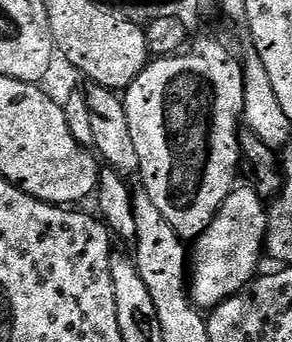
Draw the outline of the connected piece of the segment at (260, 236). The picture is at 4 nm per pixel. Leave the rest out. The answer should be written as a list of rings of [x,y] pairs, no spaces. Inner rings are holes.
[[[244,184],[244,187],[238,186],[235,187],[232,191],[232,194],[227,198],[226,201],[223,202],[222,208],[219,209],[216,214],[214,220],[207,226],[206,232],[200,234],[200,237],[195,241],[193,250],[192,250],[192,275],[190,278],[190,297],[193,303],[202,310],[212,310],[219,306],[221,303],[225,301],[227,298],[237,297],[239,295],[239,291],[244,288],[247,289],[251,282],[257,277],[260,268],[258,268],[260,264],[260,256],[265,253],[266,243],[267,243],[267,235],[268,235],[268,213],[265,201],[262,199],[259,193],[251,186]]]

